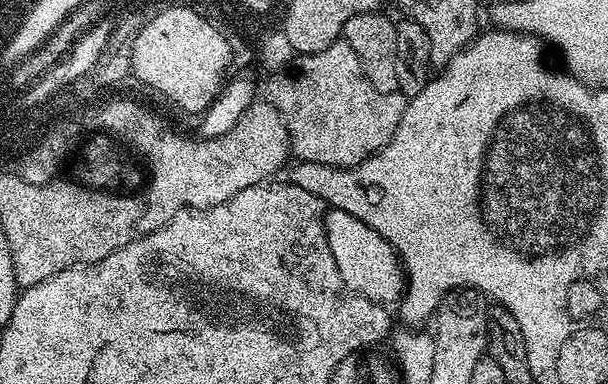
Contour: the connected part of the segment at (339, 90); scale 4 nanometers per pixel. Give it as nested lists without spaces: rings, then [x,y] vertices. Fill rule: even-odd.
[[[338,41],[312,53],[302,54],[292,71],[293,77],[281,75],[276,78],[278,80],[273,85],[271,99],[285,118],[290,152],[294,160],[302,159],[302,164],[305,165],[318,163],[328,167],[354,167],[377,151],[383,150],[387,141],[395,137],[395,129],[399,129],[399,121],[403,121],[406,96],[398,90],[379,93],[375,85],[367,81],[363,65],[359,65],[359,57],[355,57],[355,49],[351,49],[349,43]]]

